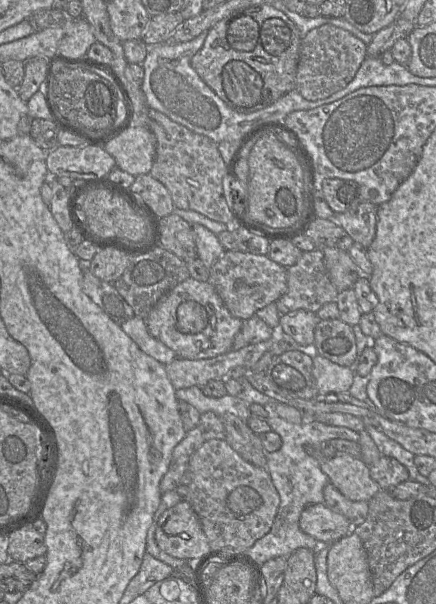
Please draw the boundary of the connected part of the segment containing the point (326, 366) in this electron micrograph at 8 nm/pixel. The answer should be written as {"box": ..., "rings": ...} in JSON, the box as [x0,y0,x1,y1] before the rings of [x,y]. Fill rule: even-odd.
{"box":[313,354,355,395],"rings":[[[313,354],[313,377],[318,395],[346,393],[354,382],[355,372],[352,367],[342,367],[330,360]]]}

